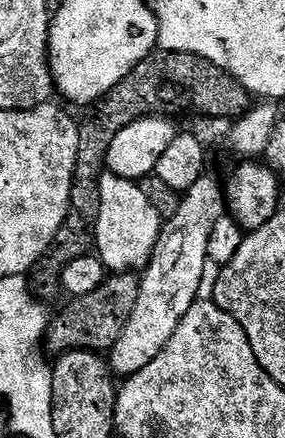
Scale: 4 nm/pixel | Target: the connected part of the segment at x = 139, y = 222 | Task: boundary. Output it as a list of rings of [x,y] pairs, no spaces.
[[[107,172],[100,177],[97,189],[99,204],[93,227],[93,246],[97,257],[111,272],[135,272],[146,267],[161,229],[161,216],[157,208],[149,204],[138,181],[130,178]]]

